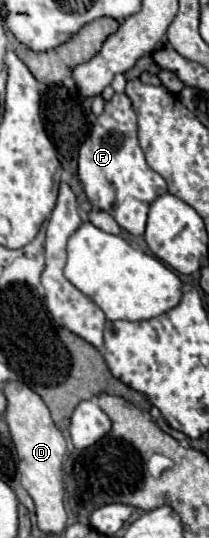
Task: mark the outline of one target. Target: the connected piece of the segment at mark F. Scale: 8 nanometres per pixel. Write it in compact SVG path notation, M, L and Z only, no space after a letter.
M115 94L109 102L105 102L105 110L97 118L91 136L81 144L77 178L95 208L109 212L117 224L133 236L141 236L145 232L149 206L155 198L167 192L167 182L161 174L149 168L143 150L139 148L137 116L125 94Z

